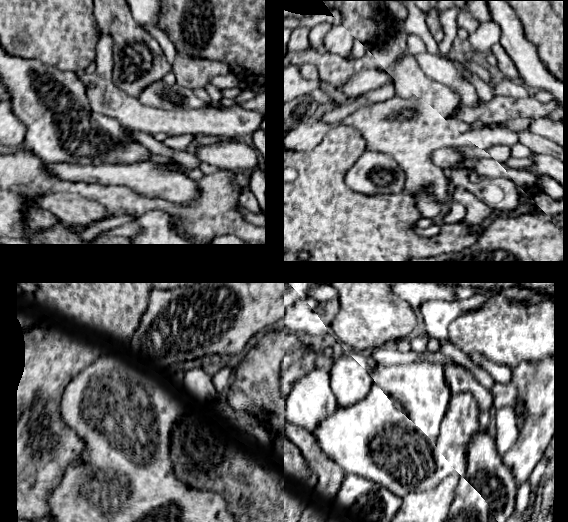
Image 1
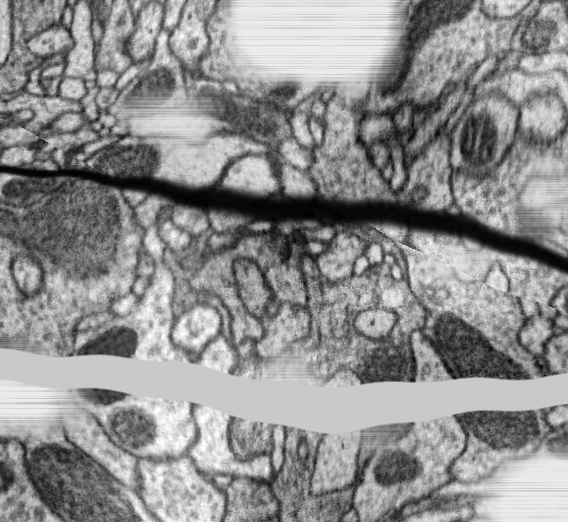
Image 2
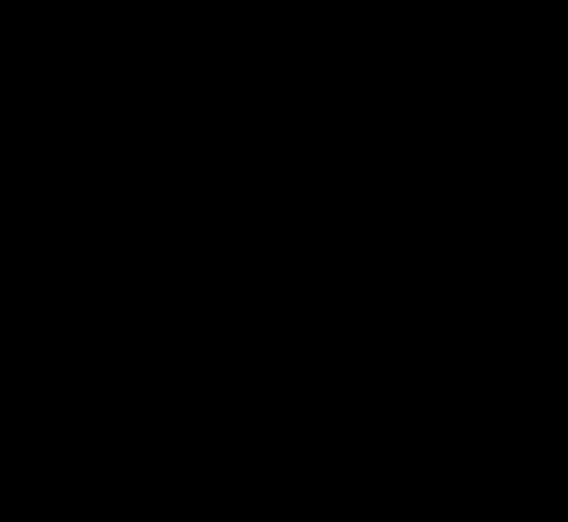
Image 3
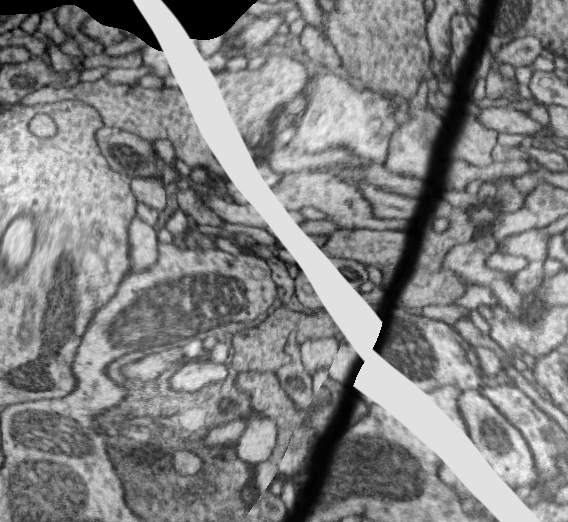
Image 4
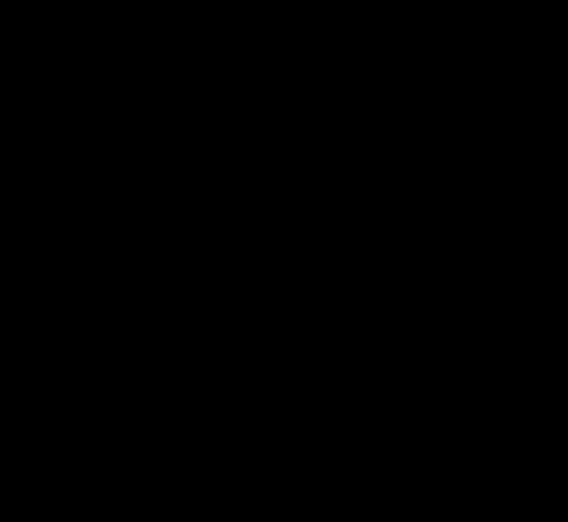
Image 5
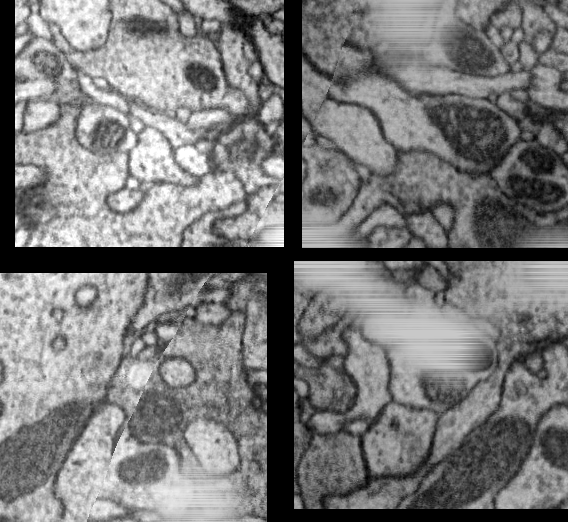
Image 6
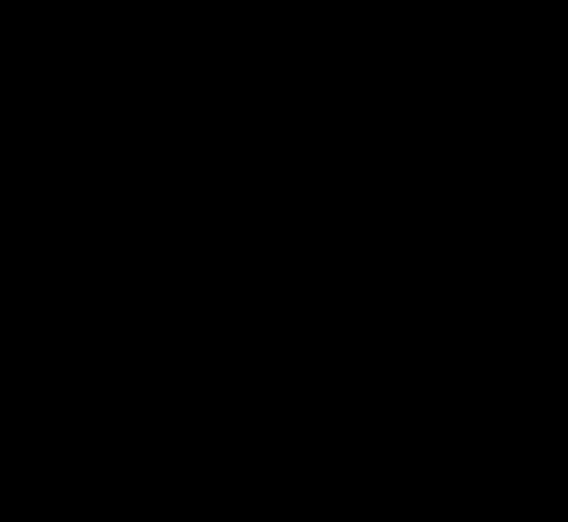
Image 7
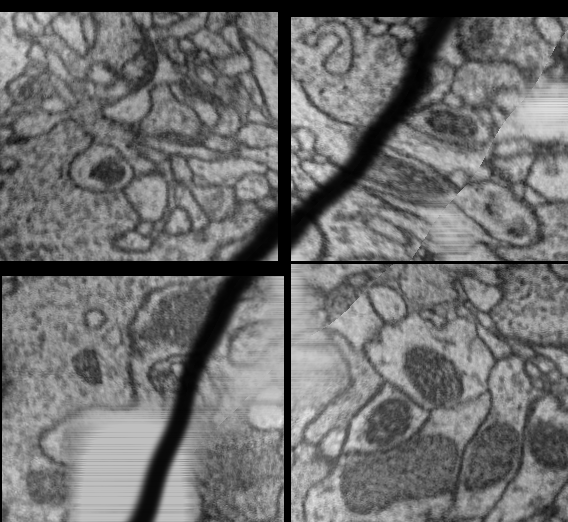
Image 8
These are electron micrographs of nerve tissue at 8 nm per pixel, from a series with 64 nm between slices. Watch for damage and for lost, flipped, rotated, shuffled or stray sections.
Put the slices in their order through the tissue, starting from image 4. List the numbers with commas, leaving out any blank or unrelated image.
4, 1, 8, 6, 2

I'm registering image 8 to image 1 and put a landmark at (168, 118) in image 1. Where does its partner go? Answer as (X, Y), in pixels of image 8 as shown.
(460, 157)

